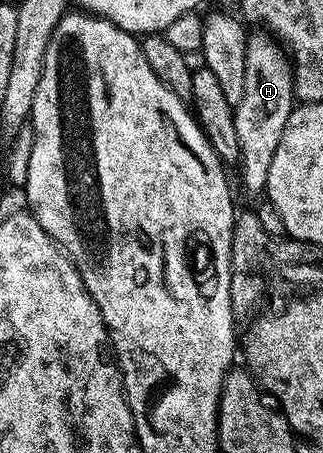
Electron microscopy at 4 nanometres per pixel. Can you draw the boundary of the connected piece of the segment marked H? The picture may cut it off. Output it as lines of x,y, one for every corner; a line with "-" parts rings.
262,36
247,37
244,96
240,96
240,104
233,107
242,166
242,186
248,193
259,195
265,191
268,168
272,168
272,156
276,156
276,144
280,144
288,116
296,105
294,74
289,59
271,39
268,40

